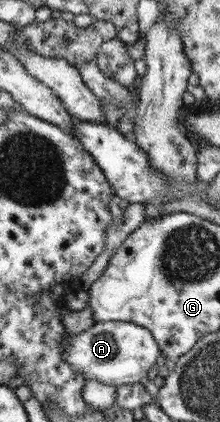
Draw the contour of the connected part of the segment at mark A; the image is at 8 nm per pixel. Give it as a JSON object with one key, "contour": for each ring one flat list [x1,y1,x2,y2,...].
{"contour":[[128,321,94,322,78,335,68,333,66,345,63,345,61,351,63,360,79,371,84,379,114,386,134,384,146,378,148,369,154,365,159,355,152,334]]}

